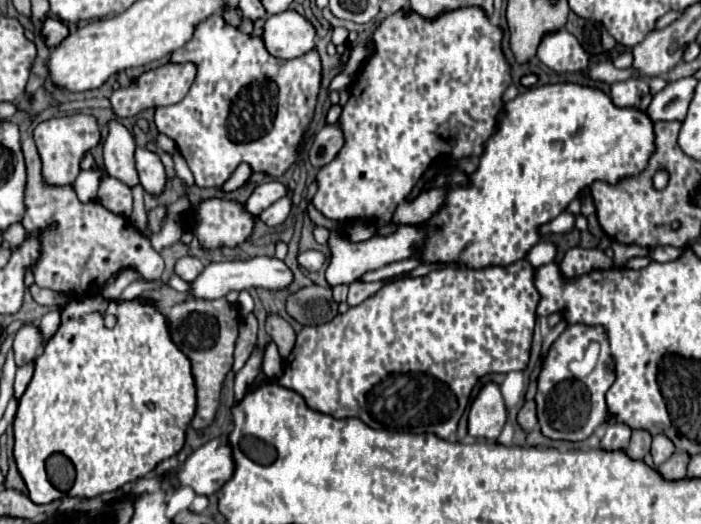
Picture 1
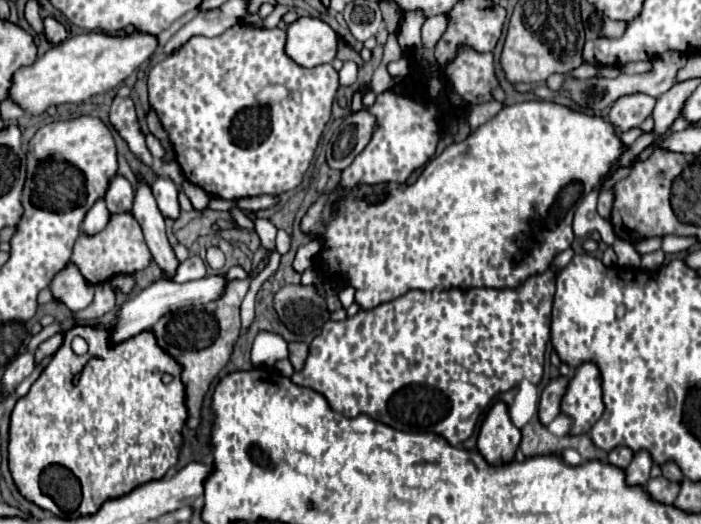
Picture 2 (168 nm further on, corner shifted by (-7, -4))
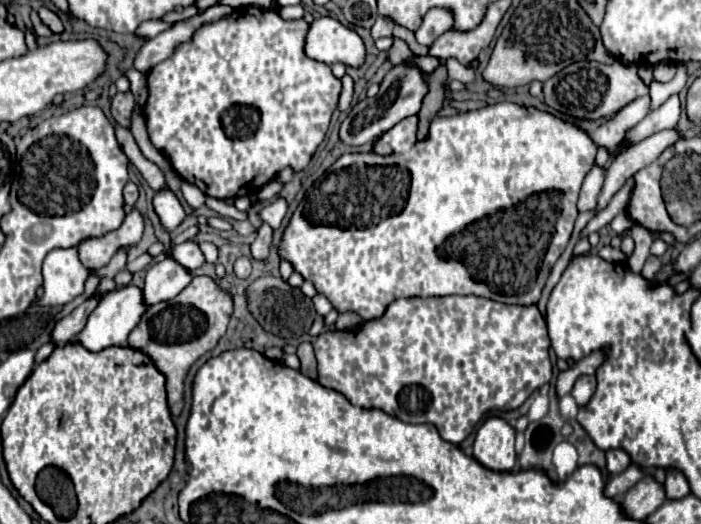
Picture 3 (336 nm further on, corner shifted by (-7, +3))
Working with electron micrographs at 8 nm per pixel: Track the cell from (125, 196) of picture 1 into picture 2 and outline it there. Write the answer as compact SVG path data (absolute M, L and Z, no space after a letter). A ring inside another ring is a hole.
M114 177L104 201L106 201L110 213L126 213L132 209L134 189L124 177Z

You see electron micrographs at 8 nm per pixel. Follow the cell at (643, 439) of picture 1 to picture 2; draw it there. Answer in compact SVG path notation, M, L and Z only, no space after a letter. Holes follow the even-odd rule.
M636 453L626 469L626 483L644 487L650 479L650 467L652 467L652 457L648 457L648 453Z

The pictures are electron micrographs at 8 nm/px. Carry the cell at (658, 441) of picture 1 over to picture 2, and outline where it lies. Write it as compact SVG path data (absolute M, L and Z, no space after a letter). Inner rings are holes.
M672 461L668 465L662 465L662 475L668 481L674 481L674 483L682 483L682 479L684 479L684 475L680 473L680 467L678 465L672 465Z

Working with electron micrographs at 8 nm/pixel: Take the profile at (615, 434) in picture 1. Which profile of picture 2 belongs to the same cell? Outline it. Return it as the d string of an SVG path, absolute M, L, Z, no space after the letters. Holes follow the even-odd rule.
M620 447L620 449L612 449L610 451L610 463L612 465L616 465L616 467L620 467L620 469L626 469L628 465L630 465L630 461L632 461L632 451L630 449L624 449L624 447Z

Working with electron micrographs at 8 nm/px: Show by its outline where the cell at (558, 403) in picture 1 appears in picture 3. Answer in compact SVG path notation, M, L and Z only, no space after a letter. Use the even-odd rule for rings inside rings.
M580 376L572 388L572 396L578 406L586 406L596 390L596 378L594 376Z

